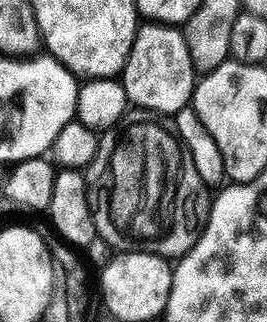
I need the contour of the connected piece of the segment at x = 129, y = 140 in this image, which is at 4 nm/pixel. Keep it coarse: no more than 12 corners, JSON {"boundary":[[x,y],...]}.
{"boundary":[[126,111],[84,169],[97,235],[198,247],[210,189],[172,127]]}

